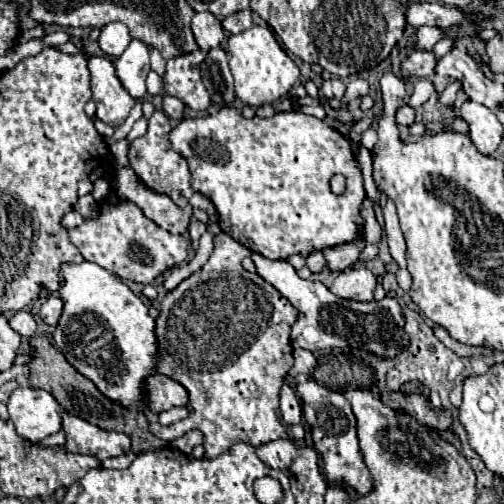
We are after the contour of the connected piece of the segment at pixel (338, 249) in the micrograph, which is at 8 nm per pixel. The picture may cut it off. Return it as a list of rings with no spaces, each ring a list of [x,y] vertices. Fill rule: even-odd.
[[[356,238],[352,242],[346,242],[346,244],[338,244],[338,246],[332,246],[332,248],[324,248],[322,254],[330,266],[330,270],[334,272],[340,272],[344,268],[348,268],[362,252],[364,248],[364,238]]]

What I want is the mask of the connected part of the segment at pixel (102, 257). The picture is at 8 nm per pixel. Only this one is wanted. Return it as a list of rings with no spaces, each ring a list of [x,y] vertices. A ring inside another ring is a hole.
[[[120,198],[116,204],[102,200],[98,204],[96,218],[84,220],[76,228],[68,228],[68,240],[86,260],[100,264],[122,280],[132,280],[138,284],[150,284],[156,276],[184,262],[188,256],[188,242],[182,236],[174,236],[168,230],[162,230],[158,224],[146,218],[134,202],[126,198]]]

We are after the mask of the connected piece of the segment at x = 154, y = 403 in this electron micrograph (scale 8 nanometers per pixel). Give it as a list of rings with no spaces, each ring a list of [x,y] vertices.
[[[152,374],[144,380],[146,390],[146,412],[160,414],[164,410],[170,410],[174,406],[186,406],[188,392],[182,384],[176,384],[172,378],[162,374]]]

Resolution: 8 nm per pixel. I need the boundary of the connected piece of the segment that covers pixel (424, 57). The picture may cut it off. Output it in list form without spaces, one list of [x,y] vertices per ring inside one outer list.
[[[412,52],[412,54],[408,54],[400,64],[402,82],[414,80],[414,78],[430,78],[434,74],[436,62],[438,60],[432,56],[432,52]]]

